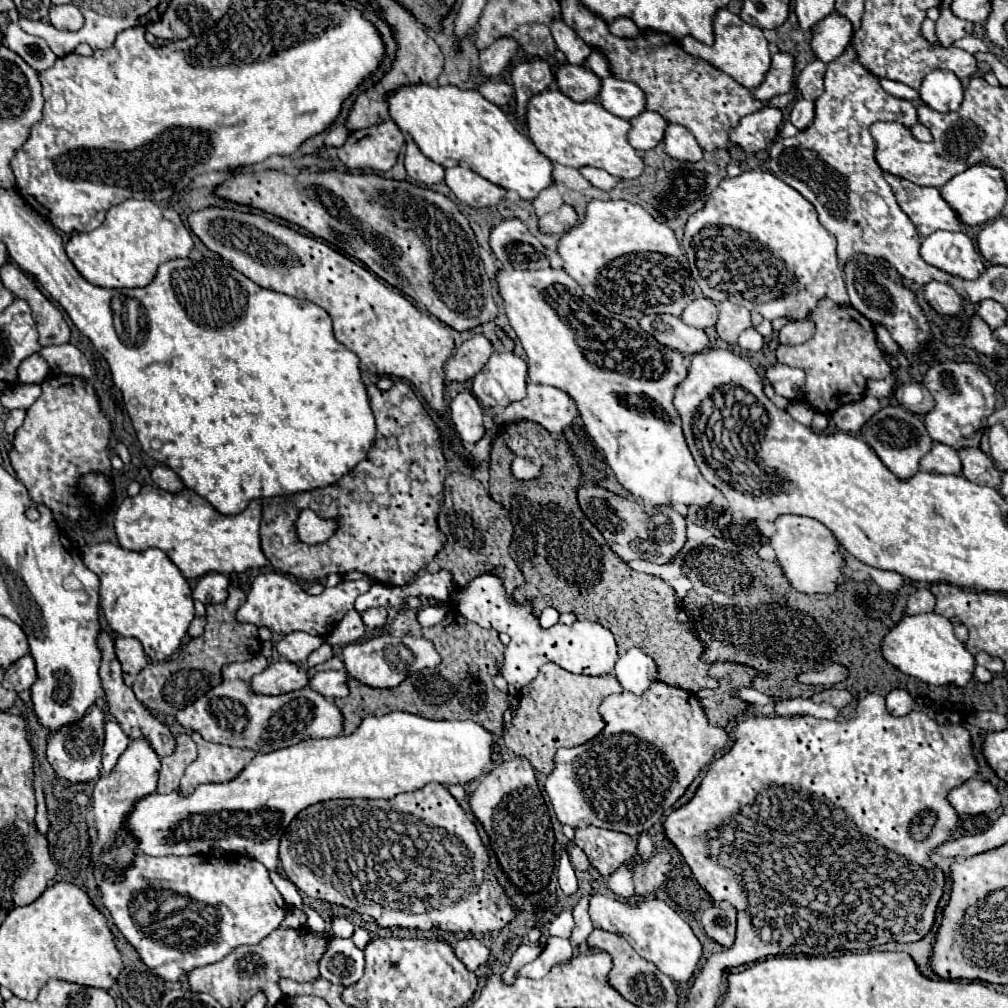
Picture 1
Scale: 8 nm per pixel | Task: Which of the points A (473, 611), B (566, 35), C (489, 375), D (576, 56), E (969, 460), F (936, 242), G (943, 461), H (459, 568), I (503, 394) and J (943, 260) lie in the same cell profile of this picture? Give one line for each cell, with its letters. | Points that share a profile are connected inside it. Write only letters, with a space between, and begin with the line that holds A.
A
B D
C I
E
F J
G
H

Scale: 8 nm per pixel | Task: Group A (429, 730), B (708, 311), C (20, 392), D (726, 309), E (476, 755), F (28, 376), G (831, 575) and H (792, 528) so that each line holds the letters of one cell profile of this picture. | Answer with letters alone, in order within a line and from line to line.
A E
B
C
D
F
G H

